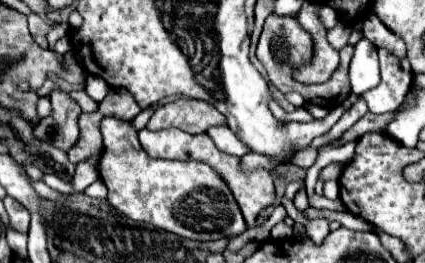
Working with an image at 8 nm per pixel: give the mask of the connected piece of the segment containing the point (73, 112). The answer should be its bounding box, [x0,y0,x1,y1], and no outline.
[36,90,82,150]

